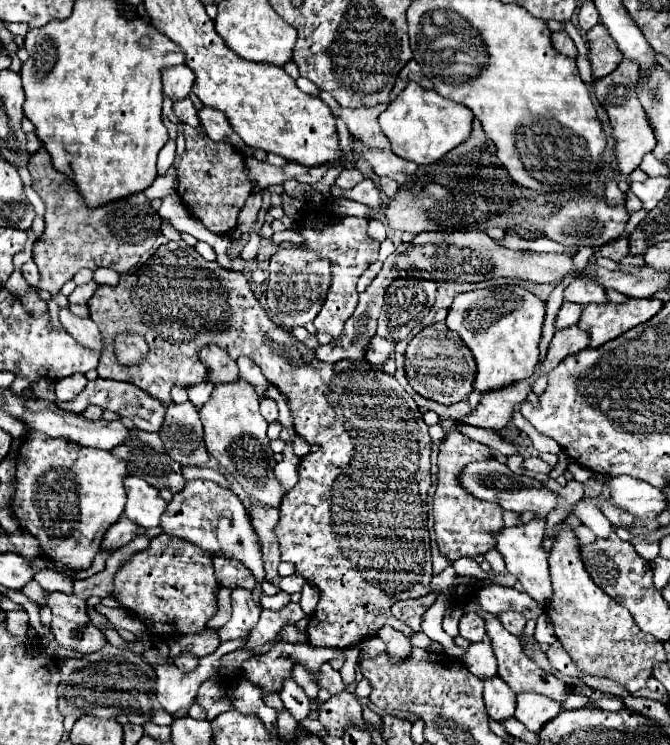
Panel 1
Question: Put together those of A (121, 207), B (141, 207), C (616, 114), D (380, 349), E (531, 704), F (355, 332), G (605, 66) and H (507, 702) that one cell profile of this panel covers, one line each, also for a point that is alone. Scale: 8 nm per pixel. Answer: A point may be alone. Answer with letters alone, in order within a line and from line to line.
A B
C
D
E
F
G
H

